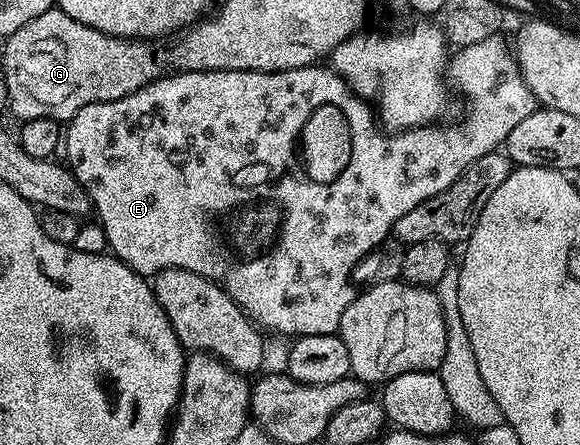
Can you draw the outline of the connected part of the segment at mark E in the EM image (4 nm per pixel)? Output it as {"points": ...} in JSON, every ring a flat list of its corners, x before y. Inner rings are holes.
{"points":[[501,35,484,38,484,42,458,48,455,56,453,53,449,57,449,83,453,87,455,84,459,94,466,99,466,117,459,124,442,122,437,126,408,128,405,132,383,130,376,123,375,109,356,95,345,78,330,66,293,68,279,72,179,72,153,80,151,84,124,98,116,98,112,102,96,102,81,108,64,128,64,160,80,186,90,196,96,216,98,212,96,220,107,235,109,251,123,260,132,271,153,278,165,268,192,270,196,274,207,276,215,284,221,284,259,329,271,328,282,336,290,336,289,338,335,334,340,326,340,318,344,318,344,310,348,310,354,301,356,288,351,283,350,275,360,260,375,251,385,236,389,237,393,233,394,224,400,222,408,210,448,190,448,186,452,186,452,182,456,182,456,178,460,178,460,174,464,174,466,167,476,162,476,158,484,158,484,154,499,151,513,128,534,113,536,101,532,90,524,82,511,45,509,48,502,39],[169,228,174,228,174,256,166,256,166,231]]}

